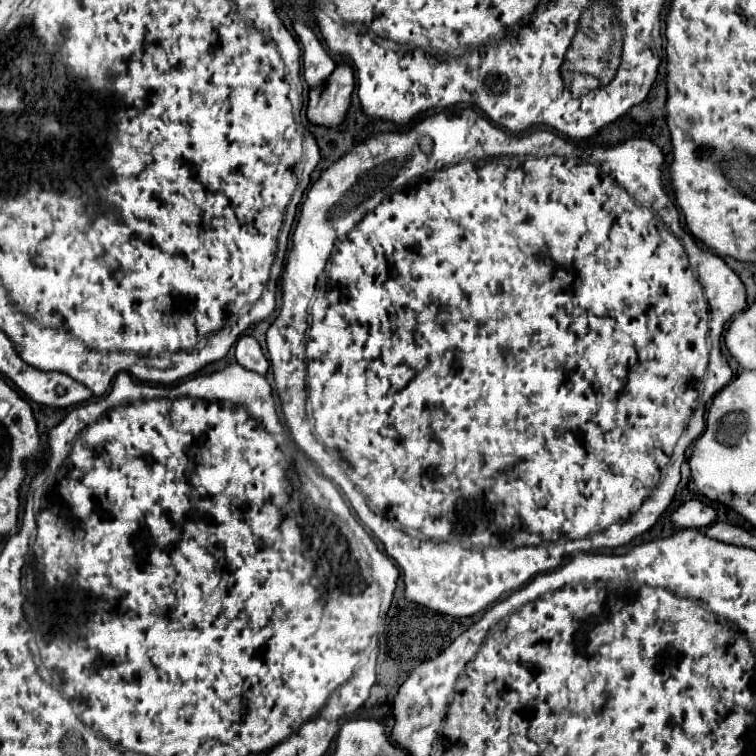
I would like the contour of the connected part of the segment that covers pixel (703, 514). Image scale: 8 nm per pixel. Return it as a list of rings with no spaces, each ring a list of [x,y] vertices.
[[[691,499],[683,503],[673,513],[673,523],[683,529],[701,529],[711,525],[715,519],[717,519],[717,511],[711,505],[701,503],[699,499]]]

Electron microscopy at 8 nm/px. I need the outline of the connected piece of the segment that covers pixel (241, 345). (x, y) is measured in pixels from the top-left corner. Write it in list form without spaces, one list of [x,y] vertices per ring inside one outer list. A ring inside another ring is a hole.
[[[251,335],[239,337],[237,347],[235,347],[235,355],[237,355],[239,365],[243,365],[249,371],[255,371],[259,375],[265,375],[267,369],[269,369],[269,361],[265,359],[265,355],[261,351],[261,345]]]

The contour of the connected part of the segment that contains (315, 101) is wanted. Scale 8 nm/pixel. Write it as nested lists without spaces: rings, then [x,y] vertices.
[[[339,63],[323,85],[311,87],[307,119],[325,127],[339,125],[349,109],[351,91],[353,71],[347,63]]]

